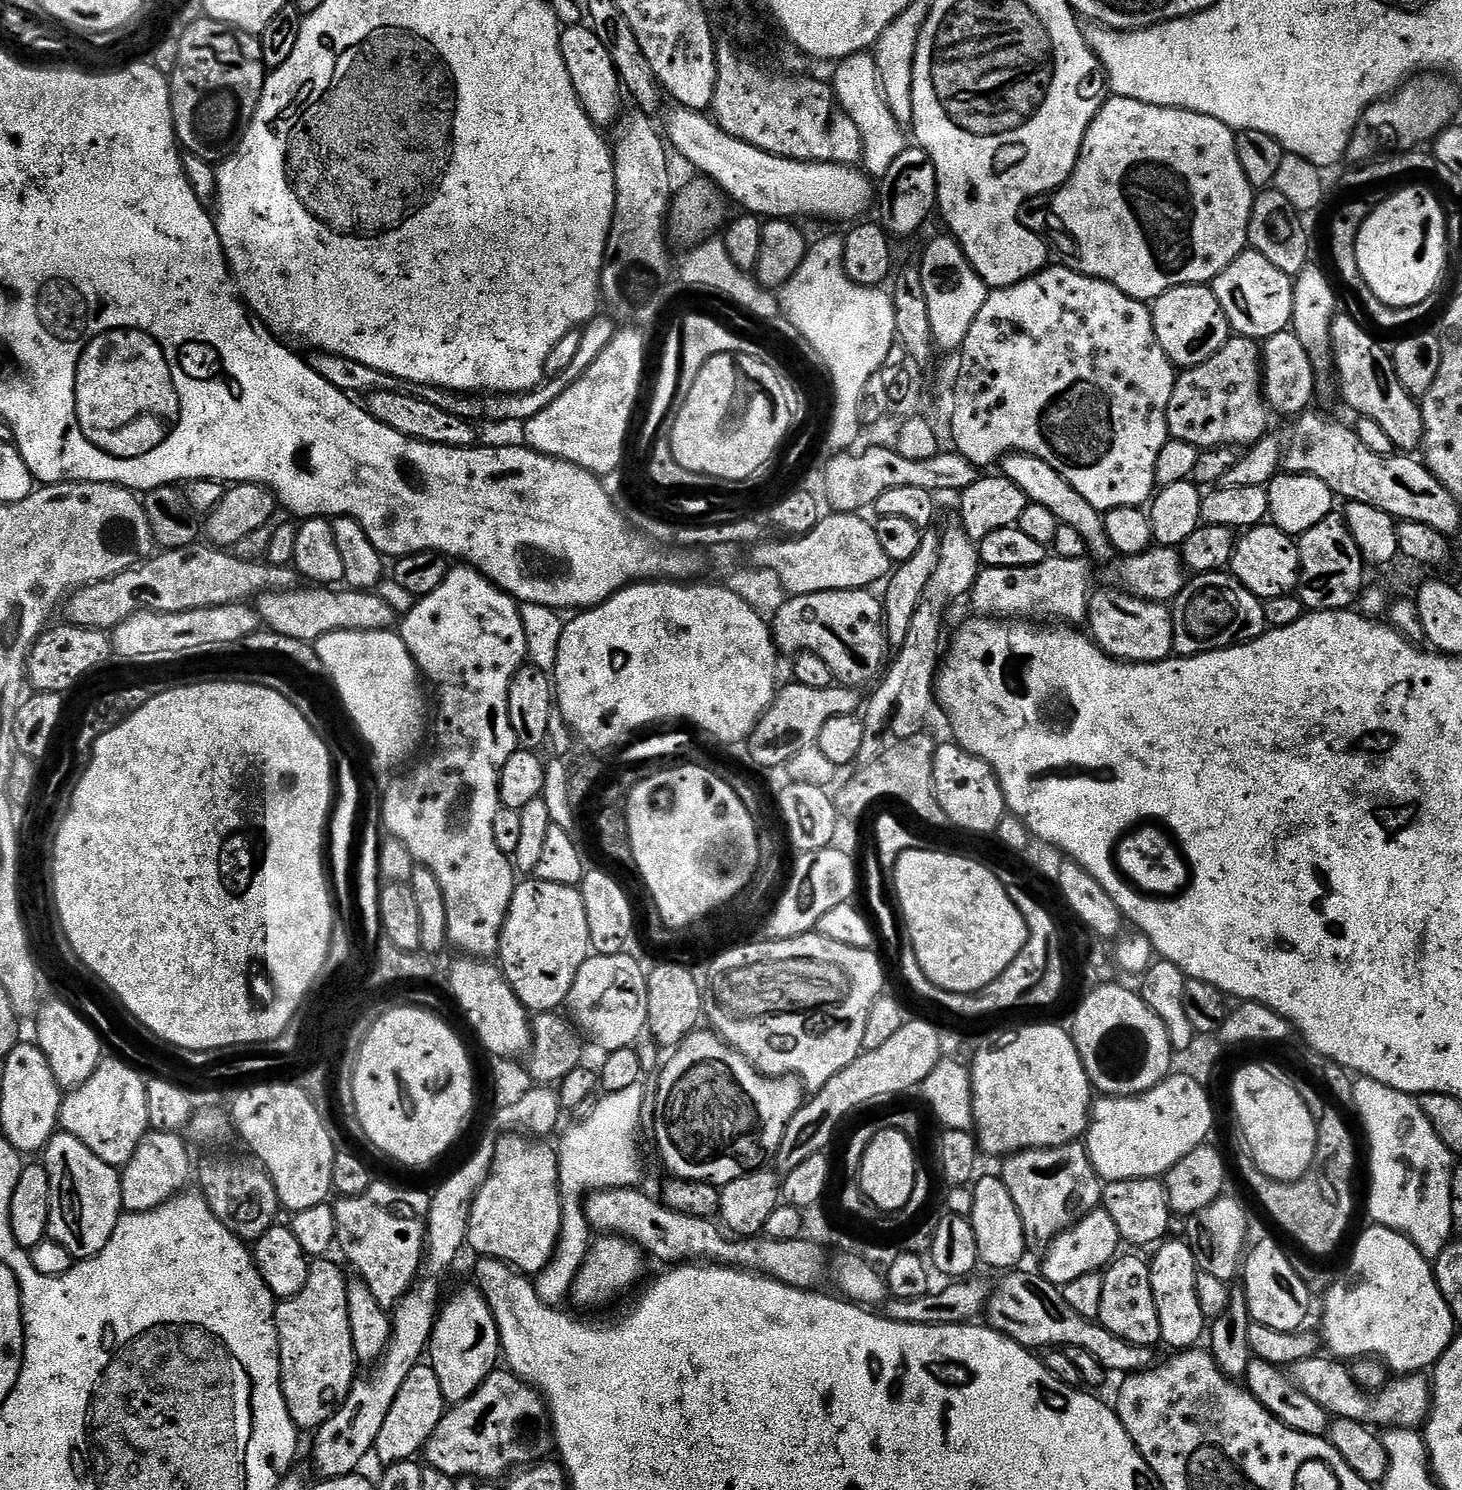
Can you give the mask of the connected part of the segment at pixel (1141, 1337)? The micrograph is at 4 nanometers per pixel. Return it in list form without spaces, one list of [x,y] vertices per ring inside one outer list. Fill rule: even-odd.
[[[1124,1256],[1112,1261],[1103,1273],[1102,1310],[1098,1323],[1110,1334],[1126,1338],[1126,1342],[1143,1348],[1161,1343],[1162,1326],[1158,1326],[1158,1306],[1154,1306],[1154,1290],[1150,1286],[1150,1264],[1147,1259]]]

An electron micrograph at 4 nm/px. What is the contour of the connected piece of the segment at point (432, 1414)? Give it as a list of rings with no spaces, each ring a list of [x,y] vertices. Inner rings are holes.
[[[431,1363],[417,1364],[414,1370],[410,1370],[410,1374],[406,1374],[402,1388],[398,1390],[398,1396],[390,1406],[390,1414],[386,1414],[382,1430],[378,1430],[374,1456],[377,1456],[384,1466],[400,1464],[403,1460],[419,1457],[428,1439],[434,1434],[438,1422],[444,1417],[445,1411],[446,1401]]]

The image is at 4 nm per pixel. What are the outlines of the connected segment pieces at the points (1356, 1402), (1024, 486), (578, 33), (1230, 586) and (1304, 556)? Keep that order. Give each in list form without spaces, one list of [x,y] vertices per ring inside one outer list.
[[[1317,1354],[1294,1362],[1287,1369],[1286,1375],[1302,1394],[1306,1394],[1306,1398],[1318,1402],[1318,1406],[1322,1406],[1322,1410],[1326,1410],[1333,1417],[1375,1426],[1380,1430],[1390,1428],[1416,1430],[1427,1421],[1432,1406],[1432,1389],[1427,1375],[1404,1374],[1399,1378],[1389,1379],[1379,1392],[1372,1395],[1354,1382],[1347,1363],[1323,1355]]]
[[[1009,452],[1007,456],[1000,457],[998,472],[1010,482],[1014,482],[1014,486],[1022,490],[1022,494],[1029,502],[1046,506],[1046,510],[1054,514],[1057,522],[1074,526],[1074,530],[1082,534],[1085,549],[1089,553],[1093,552],[1100,560],[1106,559],[1110,554],[1113,555],[1114,549],[1104,529],[1103,515],[1094,506],[1090,506],[1090,502],[1086,502],[1086,498],[1082,498],[1082,494],[1078,494],[1078,490],[1074,490],[1074,486],[1070,486],[1070,482],[1066,482],[1066,478],[1058,474],[1058,470],[1054,470],[1054,466],[1049,466],[1047,462],[1042,462],[1042,458],[1034,458],[1025,452]]]
[[[591,27],[568,28],[560,33],[560,49],[562,58],[566,64],[566,70],[570,74],[570,82],[574,86],[574,94],[578,94],[580,104],[586,110],[586,114],[597,126],[612,126],[622,112],[620,96],[622,97],[622,85],[618,74],[614,70],[614,62],[610,62],[610,54],[602,42],[598,42],[598,34],[594,34]]]
[[[1224,570],[1193,575],[1176,599],[1171,601],[1170,611],[1174,630],[1172,651],[1177,657],[1196,656],[1200,652],[1213,652],[1215,648],[1247,644],[1269,629],[1264,601]]]
[[[1334,510],[1318,526],[1310,526],[1299,537],[1300,586],[1298,595],[1305,609],[1314,612],[1339,612],[1357,603],[1364,584],[1364,555],[1358,550],[1343,515]]]

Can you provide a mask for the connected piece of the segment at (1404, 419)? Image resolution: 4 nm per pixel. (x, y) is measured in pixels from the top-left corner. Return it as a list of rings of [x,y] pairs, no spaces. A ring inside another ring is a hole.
[[[1343,314],[1332,321],[1332,359],[1334,376],[1340,379],[1340,396],[1356,411],[1386,430],[1393,449],[1412,454],[1424,437],[1419,403],[1398,382],[1392,369],[1391,355],[1362,325]]]

